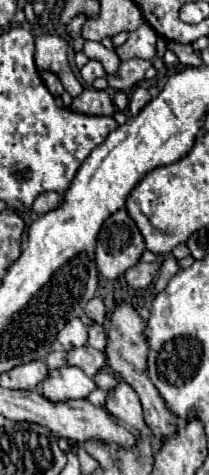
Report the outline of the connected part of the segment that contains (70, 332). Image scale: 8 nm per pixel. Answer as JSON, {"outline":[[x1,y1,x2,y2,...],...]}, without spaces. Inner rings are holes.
{"outline":[[71,319,57,333,57,341,63,345,65,351,75,349,75,347,83,347,87,343,87,327,79,319]]}

